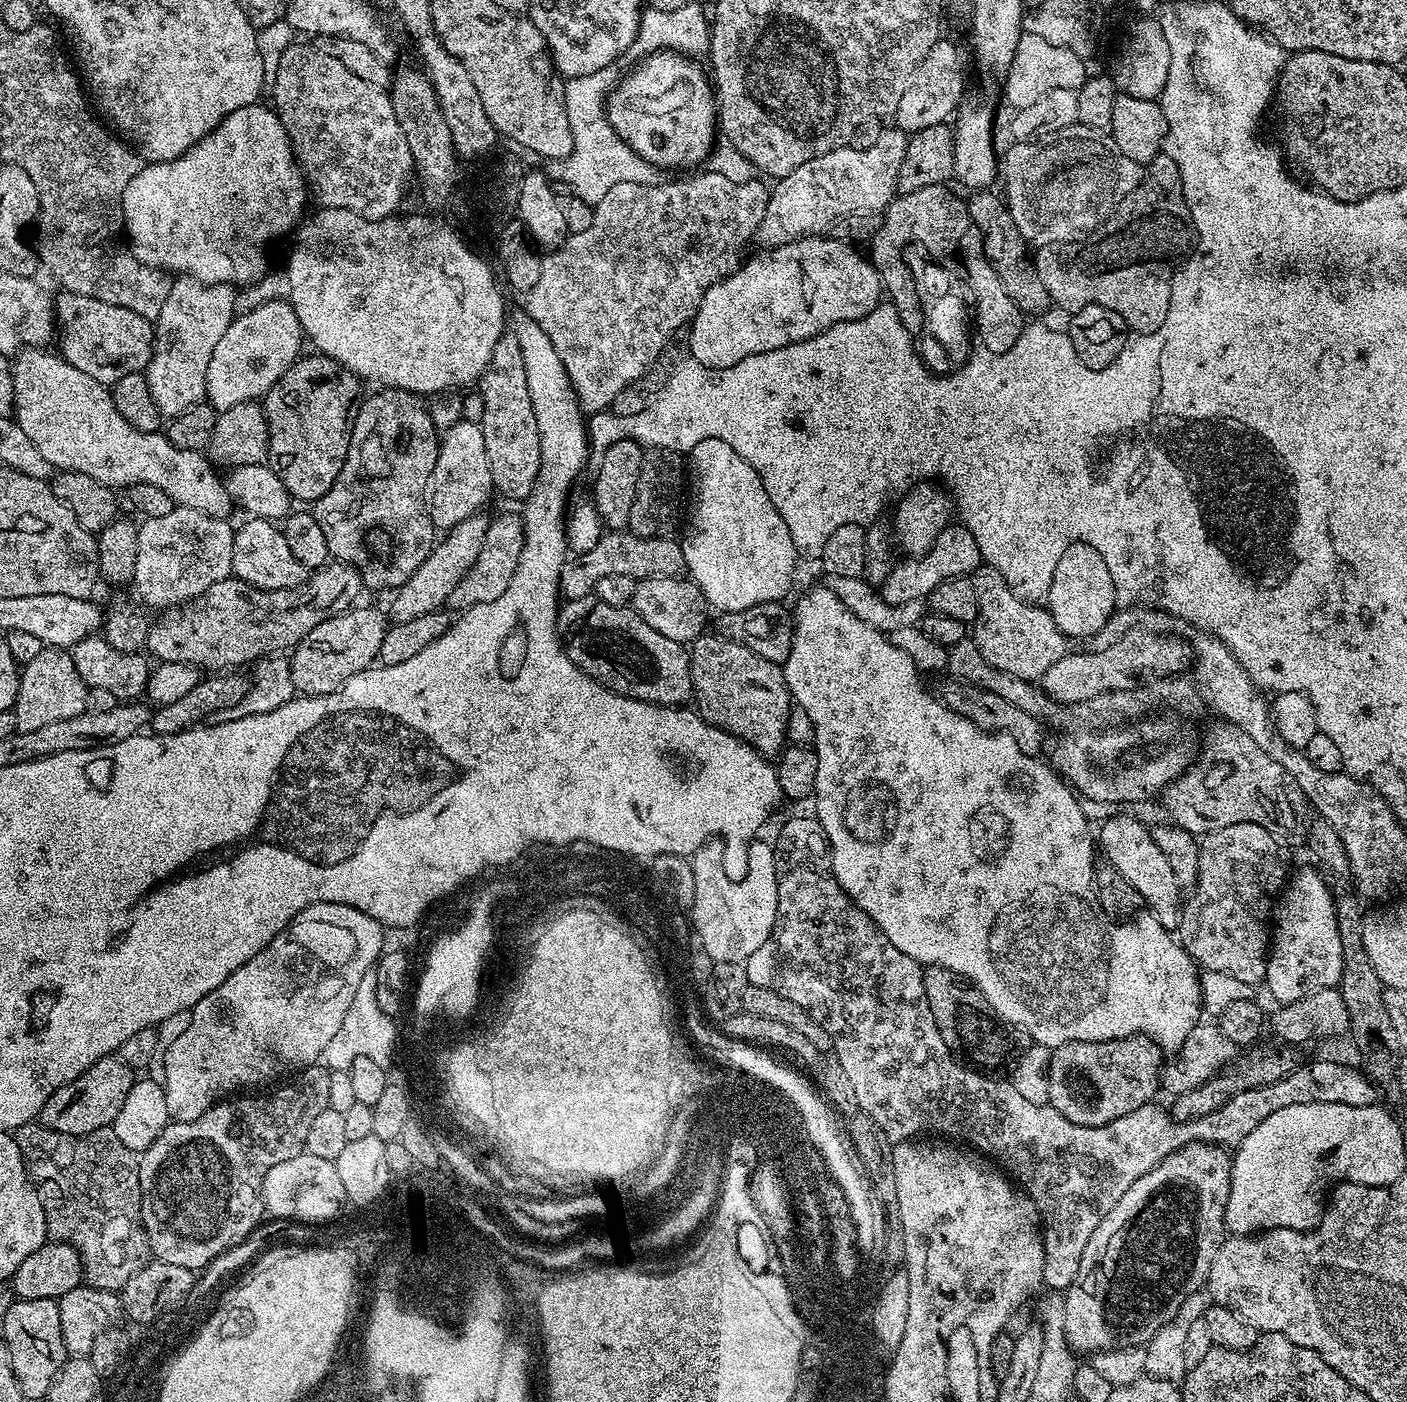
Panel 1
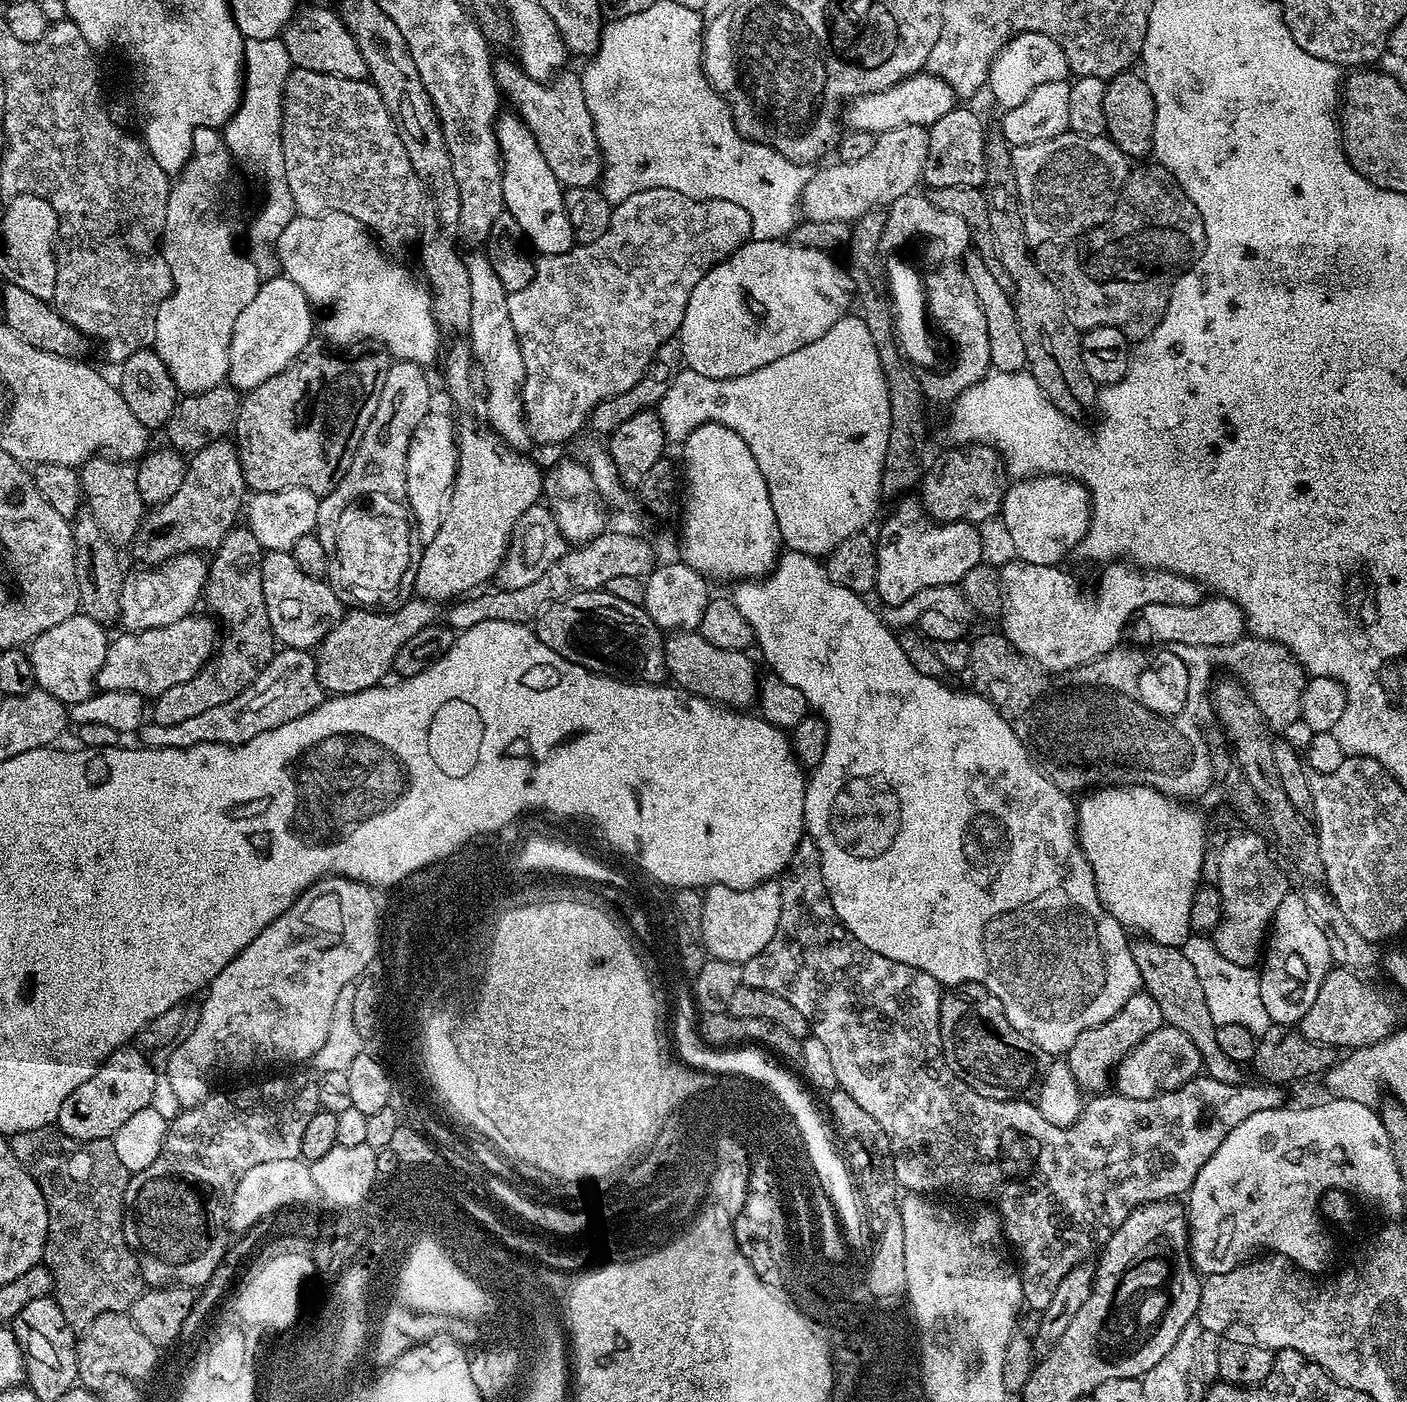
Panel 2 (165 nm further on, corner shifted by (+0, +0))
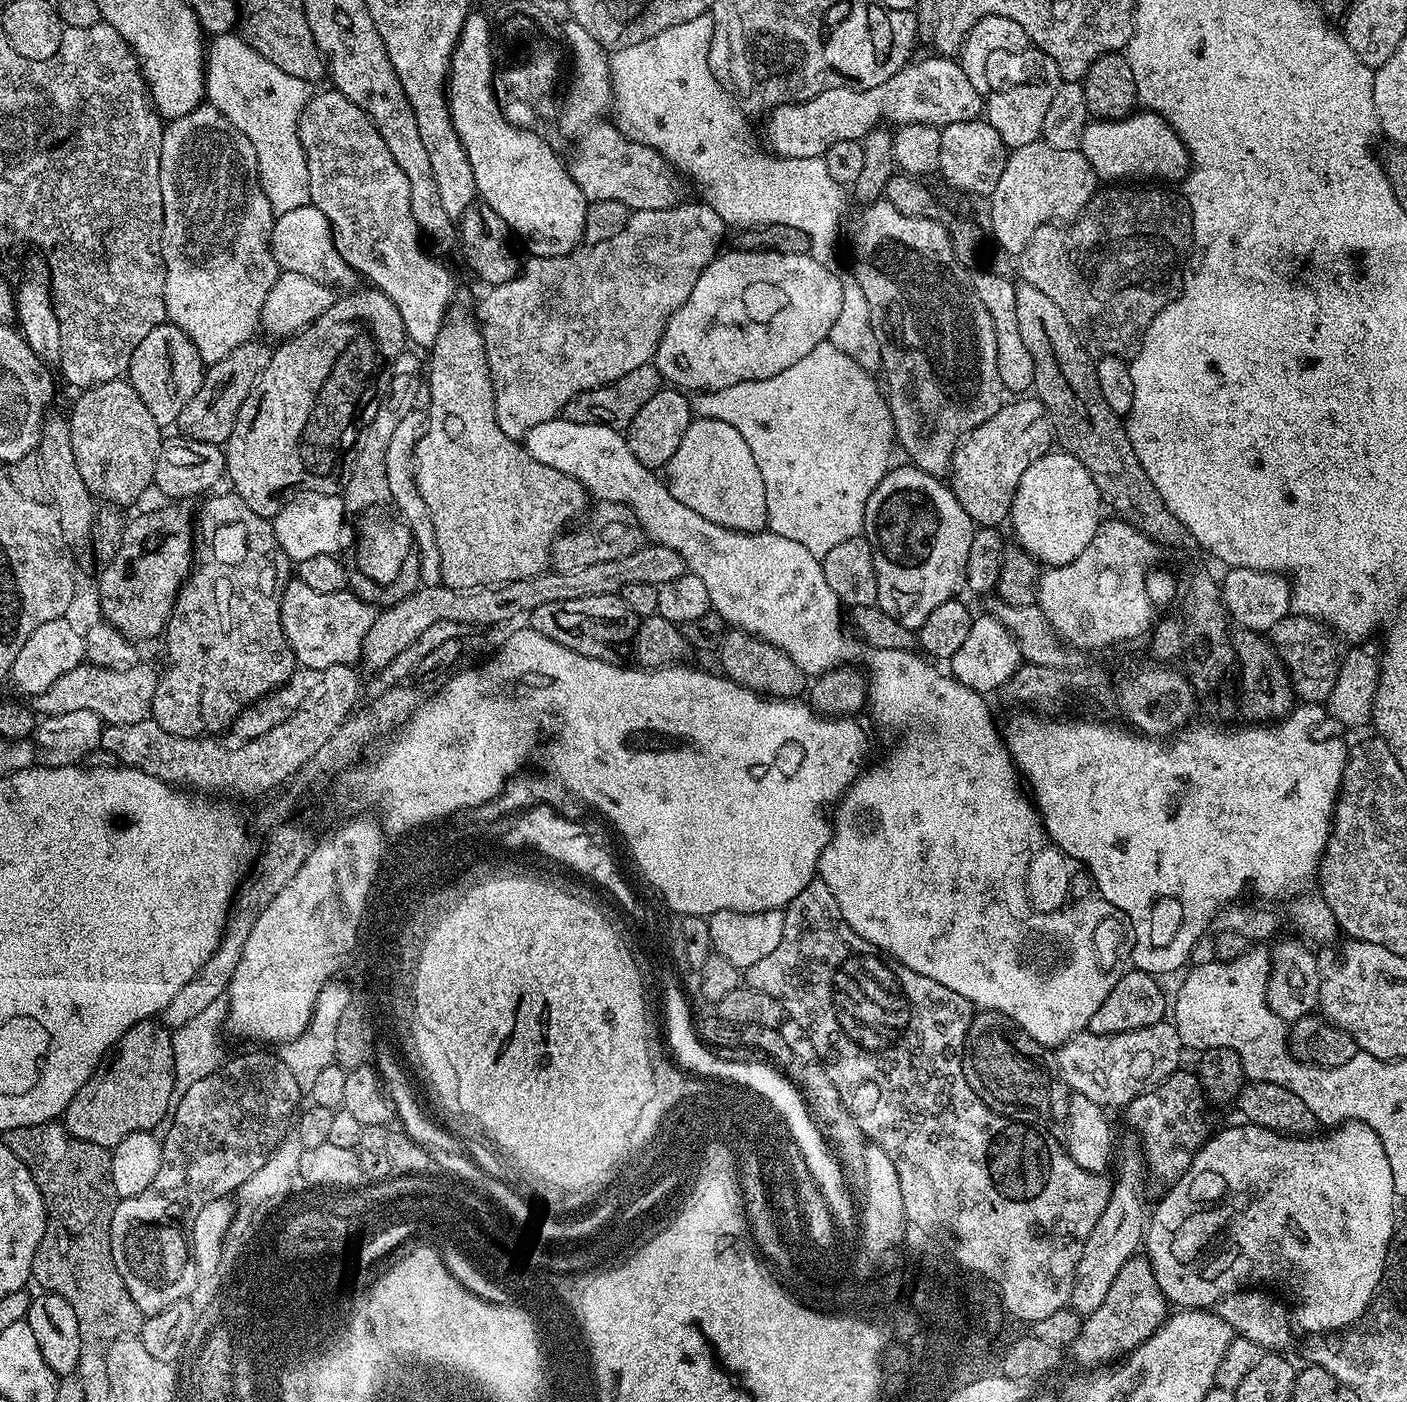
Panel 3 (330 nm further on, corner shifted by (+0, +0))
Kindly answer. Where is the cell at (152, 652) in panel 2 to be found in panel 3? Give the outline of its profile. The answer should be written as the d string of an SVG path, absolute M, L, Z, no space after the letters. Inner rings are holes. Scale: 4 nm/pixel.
M85 662L74 670L66 670L66 674L62 674L62 678L50 686L50 690L35 697L34 708L44 716L90 710L98 714L105 725L142 722L151 717L157 679L158 672L143 662L137 662L131 668L100 668L96 664Z

